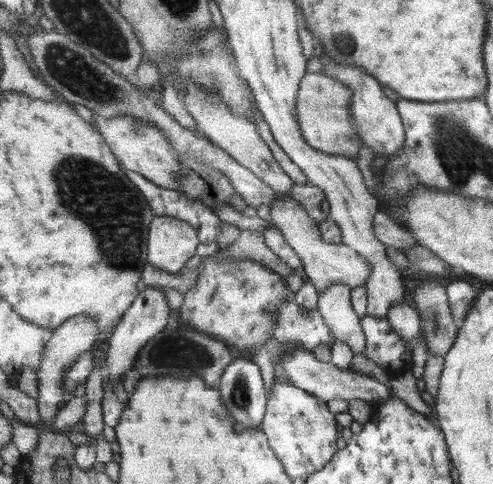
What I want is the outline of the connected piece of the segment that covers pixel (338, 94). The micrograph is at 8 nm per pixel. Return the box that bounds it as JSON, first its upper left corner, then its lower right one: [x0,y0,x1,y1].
[294,73,362,158]

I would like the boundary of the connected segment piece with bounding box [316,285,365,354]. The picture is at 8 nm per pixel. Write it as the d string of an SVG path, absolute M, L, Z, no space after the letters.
M329 285L316 300L316 311L331 331L334 340L342 340L349 345L353 354L364 351L364 334L360 318L354 313L350 303L350 288L345 285Z

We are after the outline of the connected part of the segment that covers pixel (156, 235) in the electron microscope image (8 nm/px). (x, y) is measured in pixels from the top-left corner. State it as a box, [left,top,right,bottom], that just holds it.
[148,216,195,274]

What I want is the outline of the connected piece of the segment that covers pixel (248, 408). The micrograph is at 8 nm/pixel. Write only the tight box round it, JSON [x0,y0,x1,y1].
[217,357,267,428]

